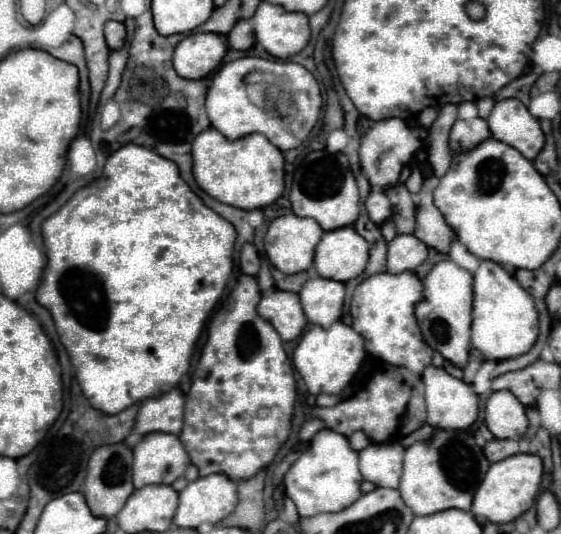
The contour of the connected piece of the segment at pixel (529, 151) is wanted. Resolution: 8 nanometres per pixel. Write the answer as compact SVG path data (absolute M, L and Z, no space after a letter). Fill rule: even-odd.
M516 98L496 102L486 122L496 140L514 146L528 160L534 160L544 146L538 120L532 118L526 106Z

